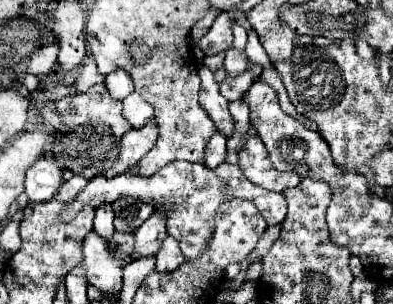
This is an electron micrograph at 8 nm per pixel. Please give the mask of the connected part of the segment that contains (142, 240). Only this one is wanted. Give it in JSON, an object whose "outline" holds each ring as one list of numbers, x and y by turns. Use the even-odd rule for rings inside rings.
{"outline":[[153,213,137,231,135,231,135,259,155,255,163,237,167,235,167,225,163,225,163,213]]}

